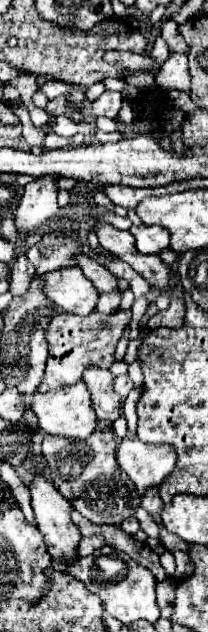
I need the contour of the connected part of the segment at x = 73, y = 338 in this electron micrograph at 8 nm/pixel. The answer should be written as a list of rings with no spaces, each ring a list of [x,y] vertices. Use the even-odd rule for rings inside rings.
[[[93,311],[87,317],[77,317],[77,315],[53,315],[51,327],[47,331],[47,341],[49,341],[49,359],[45,367],[45,377],[37,391],[45,393],[49,389],[59,389],[65,385],[73,385],[81,381],[81,375],[87,367],[97,365],[97,367],[111,367],[115,363],[115,345],[121,339],[123,327],[131,321],[129,311],[115,311],[111,315],[103,315],[99,311]]]

